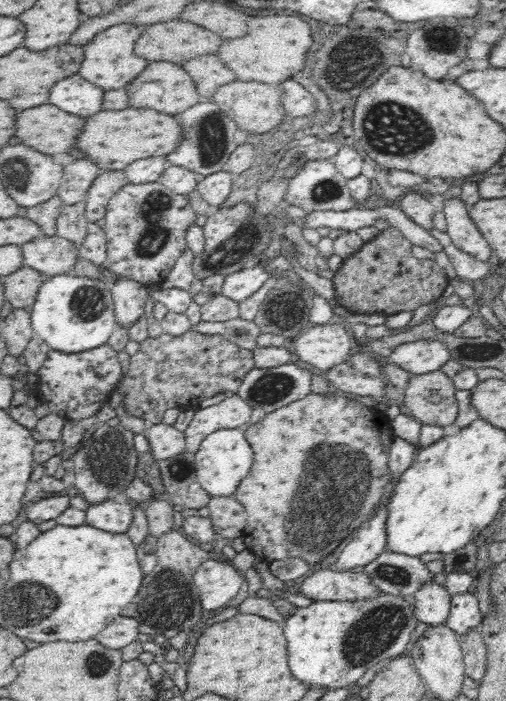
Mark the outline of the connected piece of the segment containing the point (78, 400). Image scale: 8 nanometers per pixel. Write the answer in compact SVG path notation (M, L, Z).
M108 343L76 354L51 350L38 371L35 391L40 404L48 406L53 415L79 421L96 415L106 405L120 375L118 352Z

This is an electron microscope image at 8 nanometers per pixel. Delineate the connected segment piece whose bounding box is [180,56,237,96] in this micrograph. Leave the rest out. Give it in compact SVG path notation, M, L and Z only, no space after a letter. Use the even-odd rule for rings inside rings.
M198 56L198 58L184 61L180 65L196 82L198 92L202 96L212 96L220 86L234 82L237 78L232 74L232 70L220 62L218 56Z

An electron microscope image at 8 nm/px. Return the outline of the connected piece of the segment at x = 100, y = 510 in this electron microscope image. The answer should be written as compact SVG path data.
M104 501L86 510L86 525L112 534L124 534L134 522L134 509L135 505L129 501Z

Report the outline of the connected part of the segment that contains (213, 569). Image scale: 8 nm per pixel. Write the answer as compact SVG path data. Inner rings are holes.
M206 559L193 574L193 589L198 591L205 612L214 611L232 600L244 582L244 575L228 562Z

